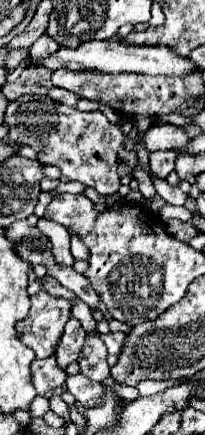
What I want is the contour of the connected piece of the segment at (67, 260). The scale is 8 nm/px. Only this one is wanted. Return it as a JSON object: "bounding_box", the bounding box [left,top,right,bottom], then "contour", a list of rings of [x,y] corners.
{"bounding_box":[38,219,74,265],"contour":[[[40,219],[38,221],[38,229],[50,237],[52,241],[52,251],[54,251],[54,259],[58,265],[74,265],[74,257],[70,253],[70,235],[62,225],[56,225],[54,221],[48,219]]]}

